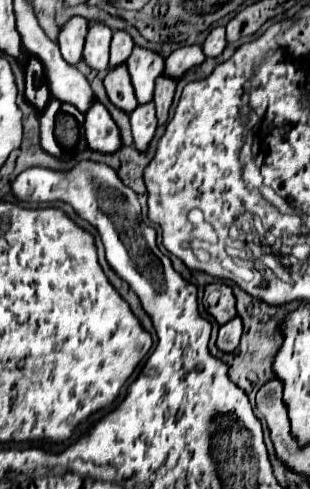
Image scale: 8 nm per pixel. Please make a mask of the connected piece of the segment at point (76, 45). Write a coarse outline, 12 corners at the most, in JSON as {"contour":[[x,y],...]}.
{"contour":[[72,16],[58,36],[62,56],[70,64],[82,58],[88,22]]}

